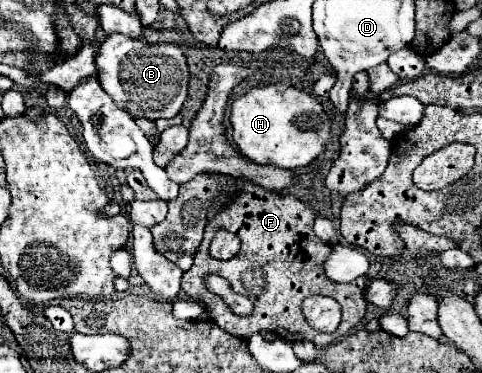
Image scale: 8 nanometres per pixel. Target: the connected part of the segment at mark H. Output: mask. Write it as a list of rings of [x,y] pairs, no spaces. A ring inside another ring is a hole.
[[[291,83],[253,87],[235,99],[231,105],[231,127],[235,145],[249,161],[281,169],[307,167],[323,153],[331,135],[331,119],[323,103]]]

